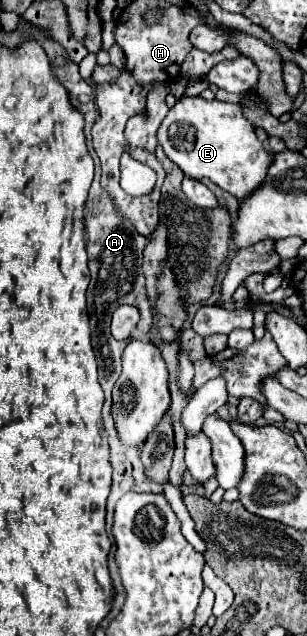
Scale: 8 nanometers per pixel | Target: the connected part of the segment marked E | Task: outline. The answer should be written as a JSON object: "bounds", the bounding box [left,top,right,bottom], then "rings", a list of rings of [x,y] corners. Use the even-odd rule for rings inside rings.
{"bounds":[158,97,272,209],"rings":[[[184,97],[176,101],[176,105],[162,121],[158,129],[158,143],[162,145],[168,159],[174,161],[186,175],[182,181],[182,191],[194,205],[202,209],[214,209],[218,207],[218,201],[206,185],[190,177],[208,177],[220,189],[242,201],[264,183],[266,171],[272,165],[272,155],[256,139],[254,127],[244,117],[240,103]]]}

